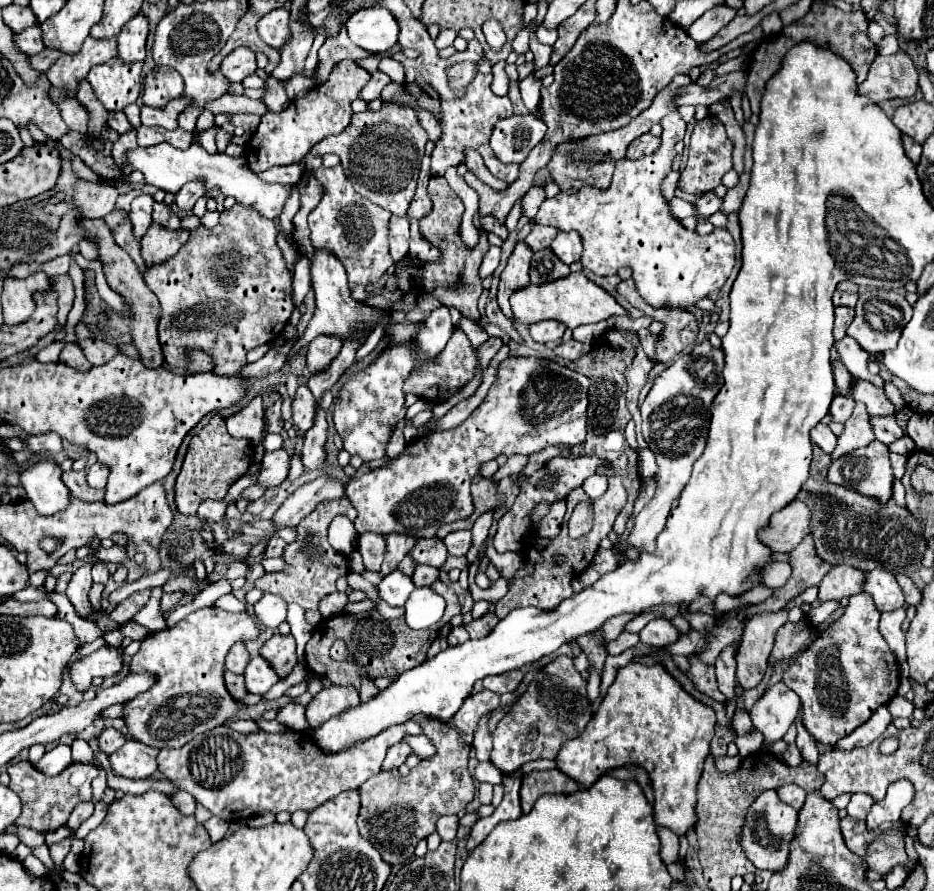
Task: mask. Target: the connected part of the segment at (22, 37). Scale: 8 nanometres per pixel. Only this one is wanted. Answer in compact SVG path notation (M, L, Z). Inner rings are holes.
M38 25L14 35L14 41L16 45L24 51L24 53L30 53L30 55L36 55L40 51L44 51L44 43L42 43L42 29Z

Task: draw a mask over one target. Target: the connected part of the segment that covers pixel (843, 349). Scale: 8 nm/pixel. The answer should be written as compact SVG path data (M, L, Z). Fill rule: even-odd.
M844 337L840 341L834 343L834 349L836 349L836 357L838 361L852 373L852 375L858 375L862 377L862 380L872 382L874 385L883 388L884 380L879 375L870 375L868 371L868 359L870 355L852 339L852 337Z

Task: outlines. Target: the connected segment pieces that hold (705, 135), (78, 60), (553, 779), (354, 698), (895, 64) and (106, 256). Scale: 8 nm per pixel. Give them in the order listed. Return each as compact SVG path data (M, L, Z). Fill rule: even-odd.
M708 115L706 119L698 121L692 131L688 163L686 163L686 169L682 171L678 187L686 193L708 193L716 185L720 185L724 173L730 169L732 169L732 141L726 135L724 123L718 117Z
M86 37L82 49L74 55L64 53L48 71L46 77L52 85L56 87L66 87L72 89L70 95L76 95L76 81L86 77L88 71L94 65L100 65L112 57L118 55L118 43L116 37L108 37L108 39L94 39L94 37Z
M546 769L546 771L532 771L524 775L520 799L522 799L522 811L528 813L536 799L544 793L576 793L580 785L566 777L560 769Z
M328 687L322 689L308 705L306 705L306 721L312 729L320 727L322 721L328 721L330 717L342 715L350 707L358 707L360 697L356 689L350 687Z
M898 49L890 57L876 57L864 83L858 85L858 93L870 101L880 103L884 99L908 99L918 89L918 71L910 55Z
M84 219L84 225L86 225L86 235L94 237L98 241L98 245L100 245L98 253L100 253L100 261L104 265L104 275L106 275L108 285L132 303L132 313L134 313L134 327L132 327L132 339L134 341L132 343L138 347L138 351L142 355L142 363L146 367L160 367L160 365L164 365L164 355L162 347L160 347L160 341L158 341L158 333L156 333L158 319L160 319L160 305L158 305L156 295L148 289L140 269L130 259L130 255L114 243L112 231L104 223L104 219Z

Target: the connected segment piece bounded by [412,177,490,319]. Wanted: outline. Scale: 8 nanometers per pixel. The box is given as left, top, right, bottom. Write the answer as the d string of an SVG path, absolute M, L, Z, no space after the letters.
M430 177L428 197L432 201L432 209L430 209L430 213L426 213L422 217L420 233L426 241L430 241L434 247L440 249L442 259L434 261L434 263L422 263L418 267L418 275L414 277L412 287L416 287L418 291L422 289L424 293L438 297L440 303L444 303L448 307L456 307L466 317L478 319L480 313L478 313L476 303L478 303L478 297L484 289L482 277L480 277L480 265L482 265L482 257L486 255L490 247L487 232L483 228L478 230L479 241L473 249L464 246L460 236L464 205L462 205L460 197L450 189L450 185L446 183L444 177Z

